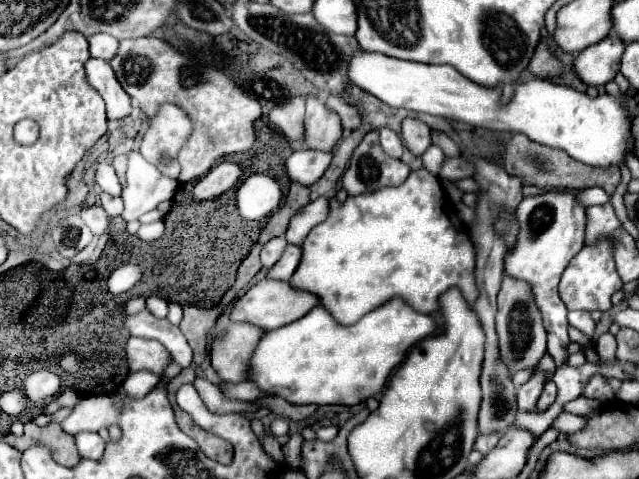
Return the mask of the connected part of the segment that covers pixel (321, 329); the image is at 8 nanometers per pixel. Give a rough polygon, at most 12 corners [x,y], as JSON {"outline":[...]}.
{"outline":[[401,297],[265,333],[251,381],[295,405],[381,399],[437,321]]}

